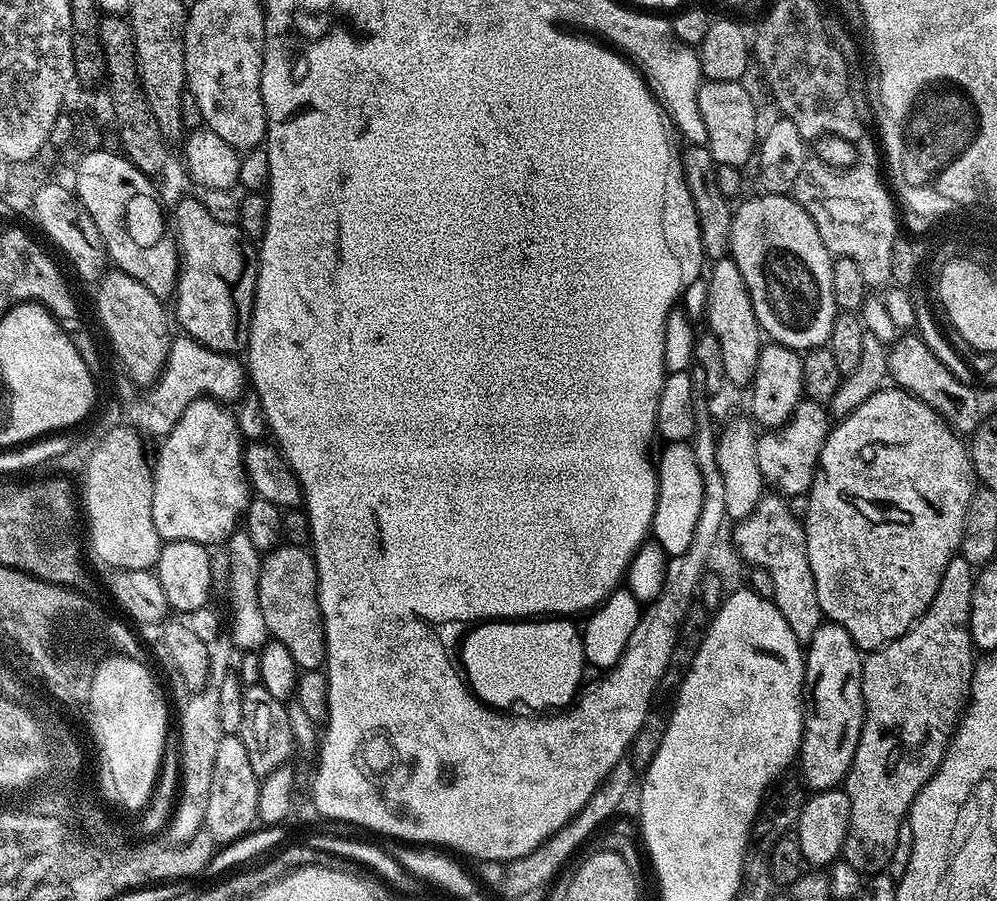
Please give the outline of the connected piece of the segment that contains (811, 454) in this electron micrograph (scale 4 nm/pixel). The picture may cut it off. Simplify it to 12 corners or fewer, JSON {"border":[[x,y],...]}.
{"border":[[807,398],[757,439],[765,481],[785,497],[818,475],[830,412]]}

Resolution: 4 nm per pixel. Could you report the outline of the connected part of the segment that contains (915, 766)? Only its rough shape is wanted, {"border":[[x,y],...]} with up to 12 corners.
{"border":[[974,565],[863,657],[842,859],[887,869],[972,690]]}

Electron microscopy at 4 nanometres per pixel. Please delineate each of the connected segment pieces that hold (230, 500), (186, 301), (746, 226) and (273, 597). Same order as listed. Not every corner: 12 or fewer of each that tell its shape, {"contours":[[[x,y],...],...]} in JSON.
{"contours":[[[199,398],[159,441],[161,541],[213,546],[250,488],[237,417]],[[190,195],[170,212],[179,331],[243,353],[257,261]],[[791,195],[735,205],[763,335],[827,345],[834,257]],[[281,543],[261,559],[257,596],[271,639],[297,669],[328,651],[316,559]]]}

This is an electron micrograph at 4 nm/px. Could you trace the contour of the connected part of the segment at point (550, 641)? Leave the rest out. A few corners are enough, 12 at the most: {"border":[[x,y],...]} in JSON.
{"border":[[520,612],[456,620],[468,687],[497,710],[567,709],[581,629]]}

